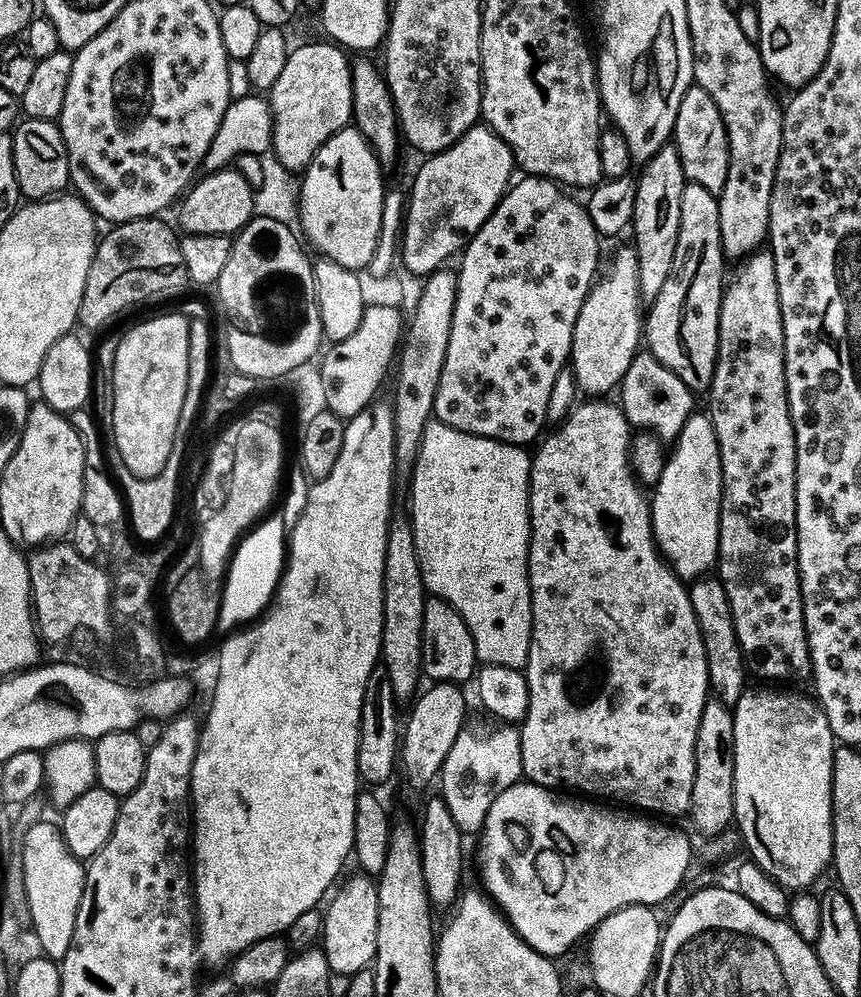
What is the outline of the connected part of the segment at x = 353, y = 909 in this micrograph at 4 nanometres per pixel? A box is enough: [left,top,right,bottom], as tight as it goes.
[322,875,378,978]

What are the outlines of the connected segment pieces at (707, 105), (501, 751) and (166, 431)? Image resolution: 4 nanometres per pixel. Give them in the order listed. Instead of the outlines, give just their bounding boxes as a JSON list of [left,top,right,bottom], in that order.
[[672,83,730,194],[440,728,523,834],[110,312,189,480]]

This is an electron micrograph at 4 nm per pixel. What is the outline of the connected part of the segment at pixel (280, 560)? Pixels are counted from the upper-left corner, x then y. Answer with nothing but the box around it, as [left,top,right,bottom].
[219,517,286,629]

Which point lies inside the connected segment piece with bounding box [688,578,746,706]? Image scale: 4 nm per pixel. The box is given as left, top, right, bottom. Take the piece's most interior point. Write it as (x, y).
(724, 658)

